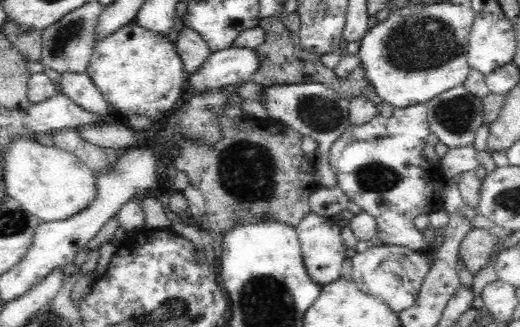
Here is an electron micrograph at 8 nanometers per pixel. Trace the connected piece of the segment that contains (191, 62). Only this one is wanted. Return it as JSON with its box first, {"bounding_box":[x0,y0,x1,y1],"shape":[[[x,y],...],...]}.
{"bounding_box":[175,25,212,75],"shape":[[[183,25],[178,30],[175,43],[177,54],[183,60],[183,68],[186,69],[187,75],[191,75],[204,64],[204,59],[209,57],[212,51],[201,34],[198,34],[195,30]]]}

